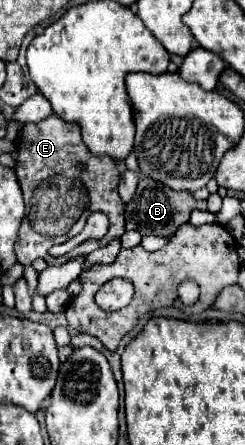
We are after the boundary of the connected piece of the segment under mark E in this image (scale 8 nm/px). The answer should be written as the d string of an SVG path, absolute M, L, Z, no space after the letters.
M50 115L48 119L44 119L38 125L34 125L34 123L24 125L24 133L22 133L22 139L18 145L18 165L16 165L16 175L20 181L22 193L24 193L24 201L32 201L32 189L36 189L36 185L40 185L40 181L44 181L44 177L48 177L48 173L68 173L68 177L80 177L80 181L84 181L84 187L88 189L88 207L86 207L84 215L70 227L66 237L54 239L52 245L78 235L80 227L84 227L84 221L92 211L102 211L110 219L108 233L104 235L106 241L104 239L88 239L86 243L76 247L72 253L68 253L70 257L80 255L80 253L92 253L94 249L102 247L104 243L108 243L114 237L120 237L124 233L124 203L120 201L120 195L118 195L120 173L116 169L114 159L108 155L90 153L80 137L80 129L72 123L64 123L56 115Z

